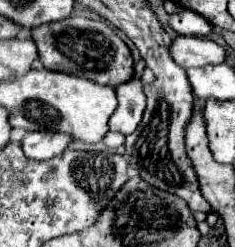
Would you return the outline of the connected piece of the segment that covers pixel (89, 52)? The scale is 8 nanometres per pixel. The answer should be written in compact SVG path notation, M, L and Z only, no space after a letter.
M67 17L49 25L39 25L31 31L31 37L39 49L39 61L45 69L73 73L87 77L101 85L119 85L133 77L133 57L123 39L117 37L115 29L103 21L87 17Z

